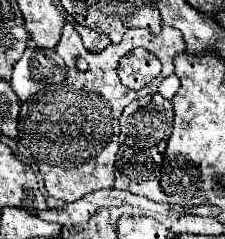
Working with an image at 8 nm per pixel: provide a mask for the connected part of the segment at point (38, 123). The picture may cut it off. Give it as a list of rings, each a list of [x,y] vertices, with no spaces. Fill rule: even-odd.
[[[64,24],[62,38],[54,50],[68,64],[68,76],[62,84],[52,86],[50,90],[40,90],[40,94],[22,102],[16,138],[20,156],[24,162],[38,166],[50,196],[70,204],[88,192],[113,187],[114,164],[120,148],[119,119],[124,108],[132,100],[138,100],[138,94],[156,93],[161,81],[174,72],[174,54],[184,48],[182,32],[172,26],[162,26],[158,36],[142,28],[130,28],[124,32],[120,43],[111,43],[106,50],[92,54],[84,50],[76,30],[70,24]],[[135,47],[146,48],[162,60],[160,75],[138,92],[128,90],[116,74],[119,59]],[[100,98],[104,98],[104,102],[100,102]]]

